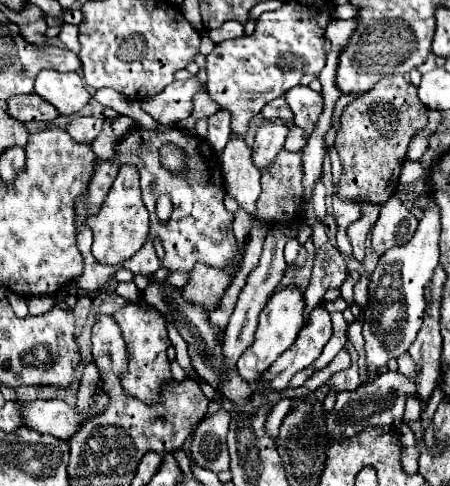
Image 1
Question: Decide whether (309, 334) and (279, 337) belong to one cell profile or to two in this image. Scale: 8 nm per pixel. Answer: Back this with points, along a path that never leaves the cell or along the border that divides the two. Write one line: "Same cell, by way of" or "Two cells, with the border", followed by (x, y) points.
Two cells, with the border (258, 382), (261, 375), (265, 374), (270, 369), (270, 366), (296, 341), (305, 319)

